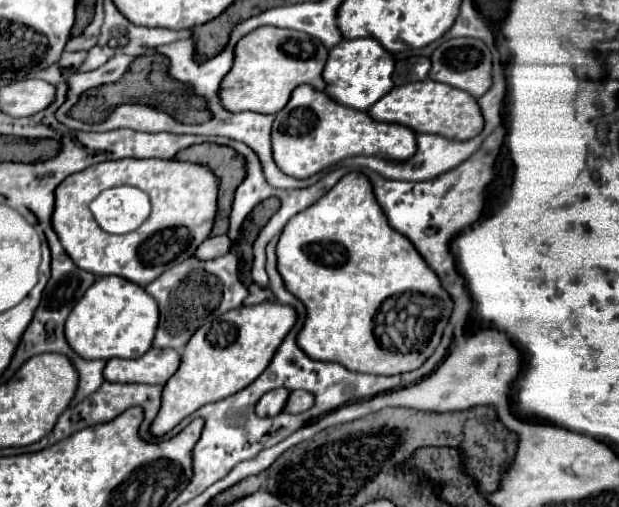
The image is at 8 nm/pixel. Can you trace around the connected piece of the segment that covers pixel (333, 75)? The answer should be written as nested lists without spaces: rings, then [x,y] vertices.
[[[343,39],[339,45],[335,45],[329,51],[325,69],[323,69],[323,81],[325,81],[325,93],[337,101],[339,105],[367,111],[373,103],[377,103],[383,95],[387,95],[393,87],[391,73],[393,73],[393,57],[387,53],[377,41],[373,39]]]

